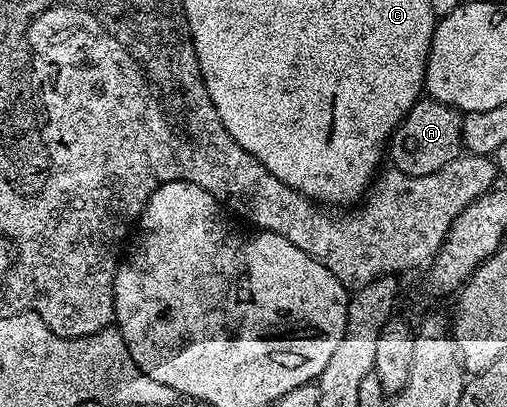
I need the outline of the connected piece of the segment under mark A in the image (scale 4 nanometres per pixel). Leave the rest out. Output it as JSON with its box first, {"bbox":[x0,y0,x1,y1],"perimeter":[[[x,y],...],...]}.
{"bbox":[392,100,463,178],"perimeter":[[[420,100],[406,114],[406,121],[402,124],[400,132],[392,138],[392,150],[394,146],[394,162],[397,173],[406,174],[410,178],[416,176],[428,176],[452,159],[463,153],[462,121],[463,115],[454,106],[447,102],[435,102],[433,100]]]}

